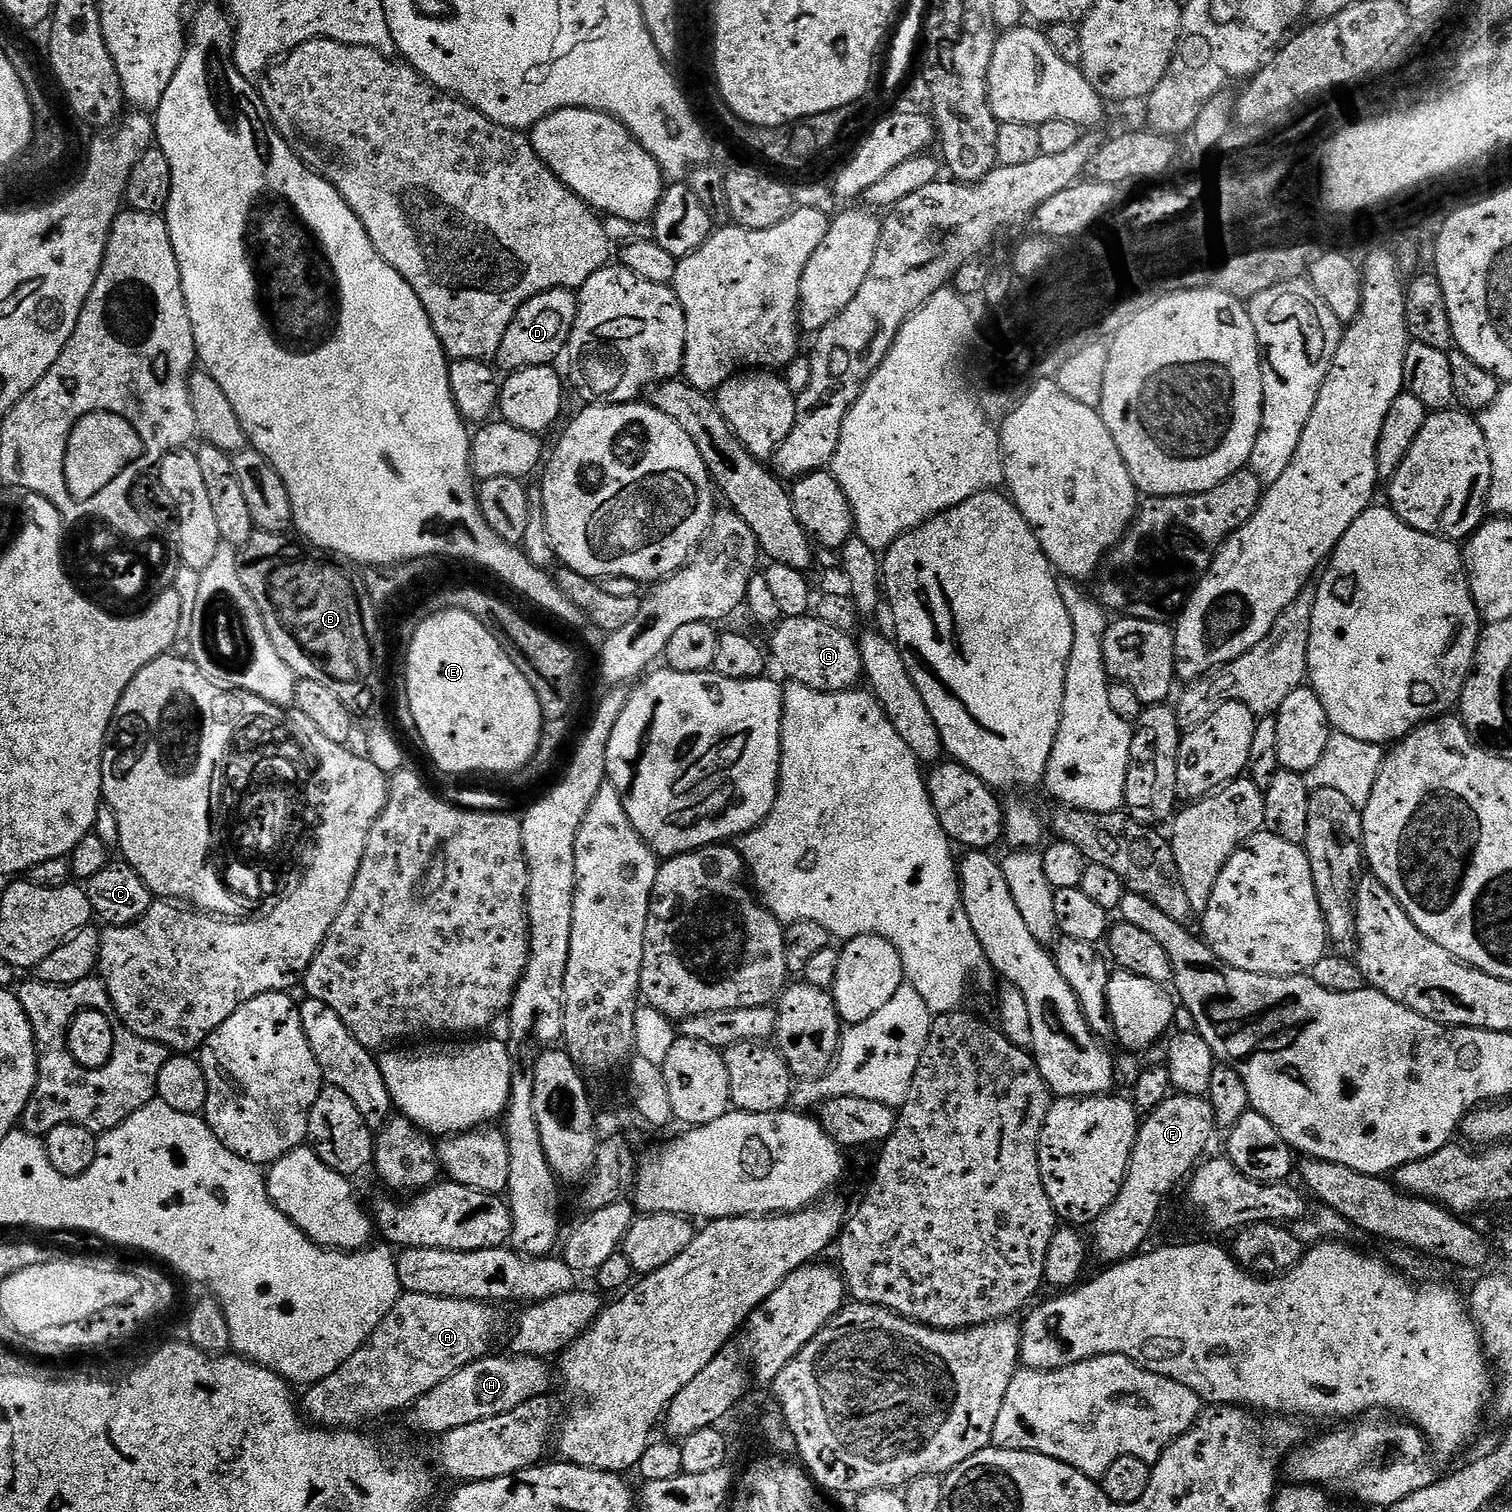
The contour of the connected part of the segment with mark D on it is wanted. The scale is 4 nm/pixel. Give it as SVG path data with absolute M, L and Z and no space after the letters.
M553 288L551 292L539 292L523 304L520 311L506 330L500 351L494 360L505 368L505 373L518 372L530 368L533 364L551 365L569 347L572 338L572 327L580 314L580 305L575 291L567 288Z

